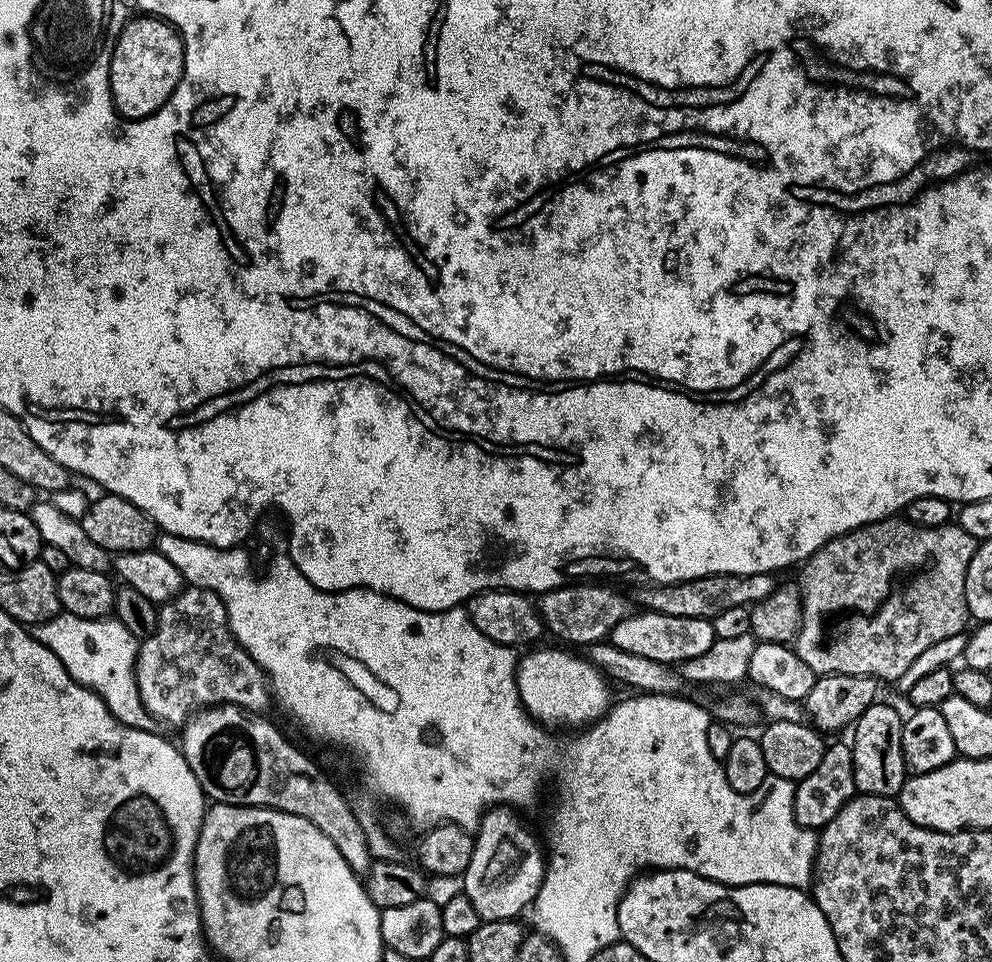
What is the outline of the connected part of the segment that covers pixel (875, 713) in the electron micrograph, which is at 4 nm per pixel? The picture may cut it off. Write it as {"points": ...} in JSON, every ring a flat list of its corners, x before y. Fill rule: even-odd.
{"points":[[871,704,856,719,851,729,852,757,854,758,854,782,857,793,865,796,895,797,906,779,906,769,902,758,902,716,888,704]]}

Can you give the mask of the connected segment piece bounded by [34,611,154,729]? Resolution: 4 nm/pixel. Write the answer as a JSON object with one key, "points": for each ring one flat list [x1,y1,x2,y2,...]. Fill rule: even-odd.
{"points":[[61,611,60,615,35,625,34,635,46,650,58,654,58,662,82,686,94,690,104,699,106,706,122,722,131,728,153,727,152,715,142,706,136,681,136,649,138,641,135,636,122,626,115,618,87,620,74,614]]}

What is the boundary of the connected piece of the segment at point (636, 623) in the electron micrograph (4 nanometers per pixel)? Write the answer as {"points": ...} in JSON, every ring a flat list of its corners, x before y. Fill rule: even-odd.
{"points":[[636,610,618,626,614,626,610,643,618,646,618,650,627,650,629,654,639,654,641,658,654,658,654,662,662,662,679,666,690,658,698,658,698,654,706,654,710,646,714,646,716,635,710,620,702,618,673,618,670,614]]}

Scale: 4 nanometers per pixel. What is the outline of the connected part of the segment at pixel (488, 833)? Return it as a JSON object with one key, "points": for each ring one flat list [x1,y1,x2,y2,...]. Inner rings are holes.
{"points":[[493,806,480,817,478,835,475,837,476,845,474,854,470,858,470,866,462,877,462,895,470,898,474,910,478,910,481,921,485,920,511,920,519,917,520,911,527,909,532,901,536,899,538,890,544,881,544,870,546,867,546,852,536,841,536,836,528,832,528,828,516,816,517,813,508,806]]}

